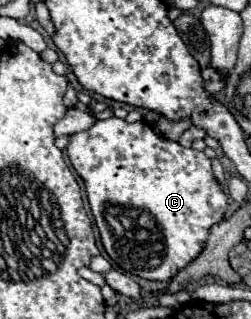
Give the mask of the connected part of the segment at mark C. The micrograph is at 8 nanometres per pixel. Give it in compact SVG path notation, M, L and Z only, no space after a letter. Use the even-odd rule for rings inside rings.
M120 118L100 120L92 128L72 134L66 152L74 170L84 180L106 254L128 274L168 282L202 252L210 226L224 218L228 198L218 182L214 182L210 158L204 152L158 136L154 128L142 120L134 124Z

